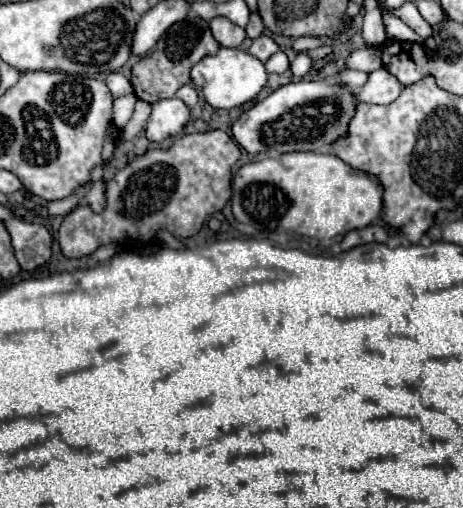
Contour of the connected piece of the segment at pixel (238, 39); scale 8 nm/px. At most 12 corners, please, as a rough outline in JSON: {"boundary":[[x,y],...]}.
{"boundary":[[213,18],[209,28],[223,48],[239,48],[245,30],[227,18]]}

